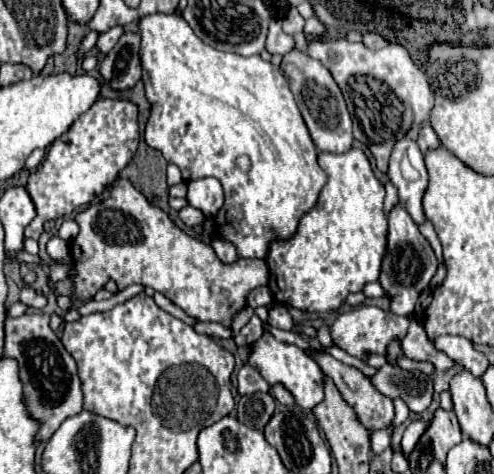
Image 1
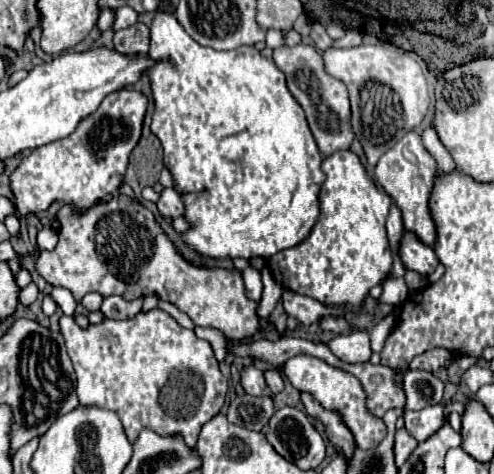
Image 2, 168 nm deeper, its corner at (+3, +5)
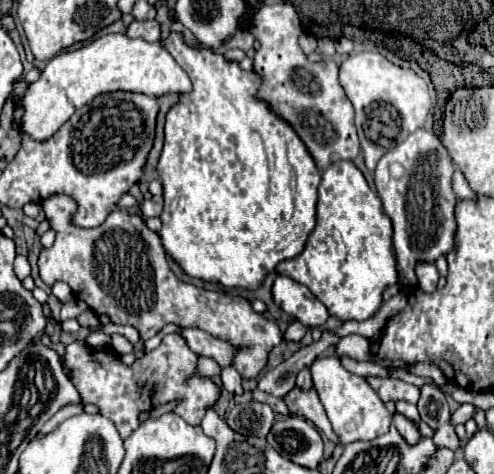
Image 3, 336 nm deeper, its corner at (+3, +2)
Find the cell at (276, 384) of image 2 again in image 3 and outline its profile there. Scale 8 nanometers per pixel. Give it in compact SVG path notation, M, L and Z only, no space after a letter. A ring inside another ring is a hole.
M323 332L323 338L319 342L313 342L311 346L301 348L299 352L295 352L291 358L287 358L285 362L281 362L277 368L269 370L257 384L259 390L273 394L277 398L283 398L293 386L295 386L295 376L299 374L299 370L303 370L307 366L305 360L313 362L327 346L337 344L337 336L333 332Z

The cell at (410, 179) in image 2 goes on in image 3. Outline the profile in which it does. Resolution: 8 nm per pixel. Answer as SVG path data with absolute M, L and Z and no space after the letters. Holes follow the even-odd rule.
M423 128L415 130L409 134L401 144L397 144L393 150L389 150L377 164L375 168L375 186L377 194L383 200L383 210L393 222L393 248L397 256L397 266L401 268L405 276L405 286L413 288L417 286L417 276L415 276L415 264L419 260L423 262L435 262L439 256L445 256L453 248L453 234L455 234L455 204L457 196L451 190L451 174L453 174L453 162L443 148L441 140ZM399 164L403 166L403 174L391 174L391 166Z

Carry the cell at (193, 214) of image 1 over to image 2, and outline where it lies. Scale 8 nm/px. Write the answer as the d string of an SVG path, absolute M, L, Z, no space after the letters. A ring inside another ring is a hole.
M163 189L161 195L159 195L159 201L157 201L157 209L163 217L167 219L175 219L175 217L181 217L185 207L183 207L183 201L179 197L179 193L175 189Z

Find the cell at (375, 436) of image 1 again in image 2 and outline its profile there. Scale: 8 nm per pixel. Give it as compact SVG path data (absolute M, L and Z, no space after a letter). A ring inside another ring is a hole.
M297 355L297 357L289 359L285 363L285 375L289 377L293 387L297 387L299 391L309 391L325 409L335 411L343 419L345 427L349 427L349 431L351 431L351 435L355 439L355 445L359 449L375 447L385 437L387 427L385 427L383 419L375 417L367 409L365 389L363 389L361 381L355 375L351 375L351 373L339 369L339 367L333 367L333 365L325 363L323 359L311 357L311 355Z

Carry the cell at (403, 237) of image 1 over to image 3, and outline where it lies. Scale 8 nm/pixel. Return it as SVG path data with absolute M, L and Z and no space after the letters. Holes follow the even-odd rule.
M417 262L417 266L415 266L415 272L417 272L419 286L421 286L425 292L433 292L433 290L437 288L439 274L437 274L437 268L435 268L435 264L429 264L429 262Z

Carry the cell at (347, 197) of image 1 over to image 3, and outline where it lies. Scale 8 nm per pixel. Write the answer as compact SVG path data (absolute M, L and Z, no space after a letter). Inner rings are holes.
M339 160L323 172L317 202L317 226L309 234L305 250L291 260L279 262L277 272L307 286L311 294L327 306L331 316L337 316L343 322L347 320L363 322L379 310L383 302L381 300L383 288L397 282L397 262L391 252L391 238L393 226L389 216L383 212L381 198L377 196L377 192L369 188L365 176L351 160Z

